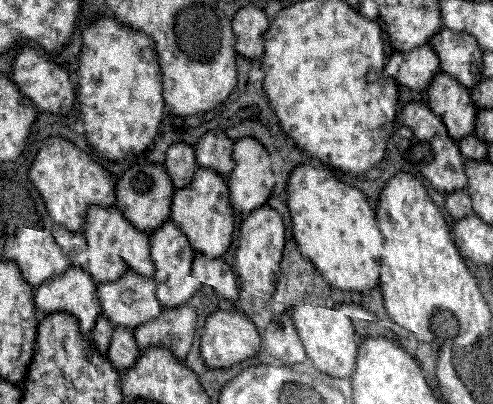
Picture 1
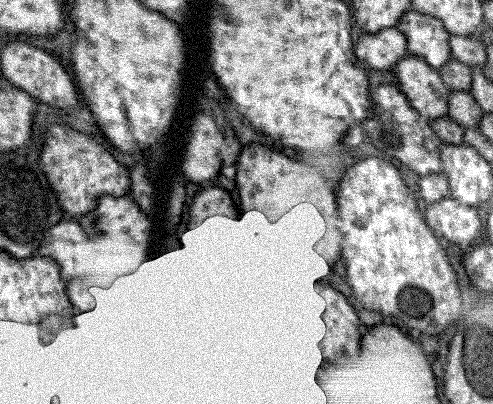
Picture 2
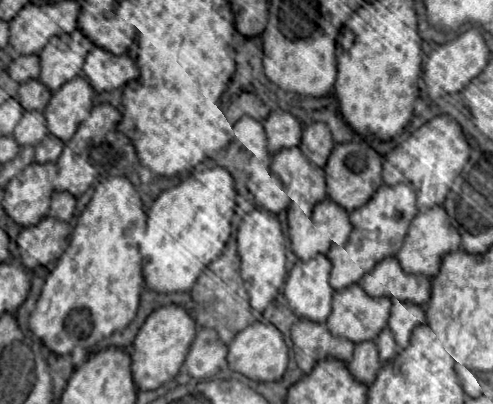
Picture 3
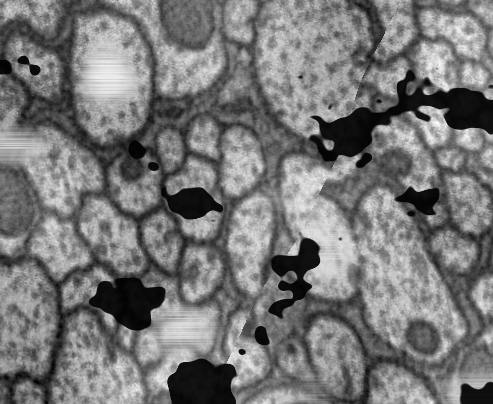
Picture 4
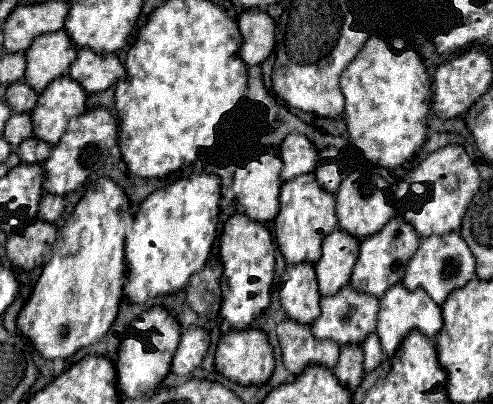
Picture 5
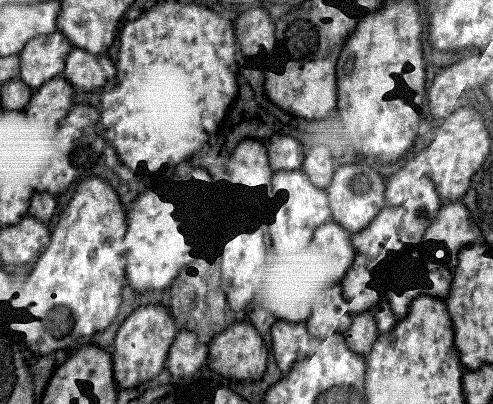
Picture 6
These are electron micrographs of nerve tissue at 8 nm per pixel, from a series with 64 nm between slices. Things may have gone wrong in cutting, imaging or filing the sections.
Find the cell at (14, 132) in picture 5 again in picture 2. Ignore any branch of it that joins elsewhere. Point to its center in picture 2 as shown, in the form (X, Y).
(462, 108)

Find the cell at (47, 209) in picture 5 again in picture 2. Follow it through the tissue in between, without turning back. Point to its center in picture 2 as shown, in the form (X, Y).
(434, 188)

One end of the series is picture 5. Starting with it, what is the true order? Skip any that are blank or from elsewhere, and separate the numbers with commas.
5, 4, 1, 3, 6, 2

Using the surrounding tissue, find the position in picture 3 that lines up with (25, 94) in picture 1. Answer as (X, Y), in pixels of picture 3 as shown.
(472, 77)

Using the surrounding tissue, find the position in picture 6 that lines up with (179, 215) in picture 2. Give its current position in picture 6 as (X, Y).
(272, 236)

